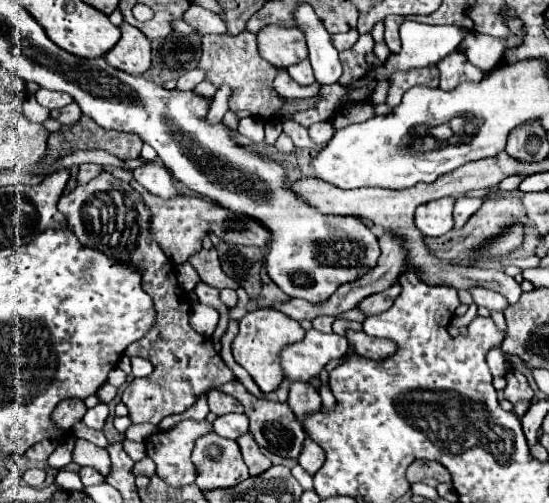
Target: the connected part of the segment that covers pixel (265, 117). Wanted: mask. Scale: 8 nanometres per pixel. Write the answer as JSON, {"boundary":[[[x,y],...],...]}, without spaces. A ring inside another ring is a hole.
{"boundary":[[[240,33],[234,37],[222,37],[222,35],[204,35],[204,53],[198,61],[198,69],[202,69],[206,73],[206,81],[214,83],[216,87],[228,85],[232,89],[232,95],[228,99],[228,107],[232,111],[244,109],[248,111],[252,117],[268,123],[272,119],[276,119],[282,111],[282,107],[290,101],[300,101],[300,99],[286,99],[280,97],[274,87],[272,81],[276,79],[276,75],[282,71],[280,67],[270,65],[268,61],[264,61],[258,51],[256,51],[256,35],[254,33]]]}

